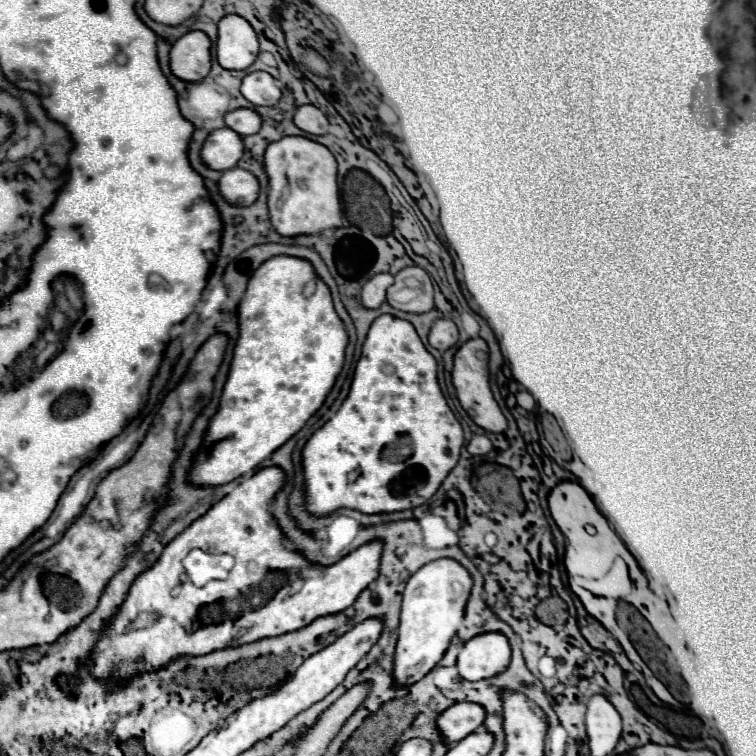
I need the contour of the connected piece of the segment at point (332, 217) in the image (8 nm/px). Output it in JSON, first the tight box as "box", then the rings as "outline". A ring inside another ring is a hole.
{"box":[264,136,342,234],"outline":[[[284,136],[266,148],[264,162],[270,178],[268,210],[278,234],[316,234],[328,228],[338,228],[342,224],[340,192],[336,182],[338,162],[324,144],[306,136]]]}

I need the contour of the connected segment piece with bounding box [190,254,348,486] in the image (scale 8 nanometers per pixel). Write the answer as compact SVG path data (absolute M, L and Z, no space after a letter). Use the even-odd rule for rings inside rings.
M280 254L266 260L248 282L248 288L238 306L238 322L240 338L234 350L234 360L222 392L220 408L210 420L202 448L202 452L206 452L212 446L212 454L208 460L196 458L194 468L190 470L192 484L220 486L254 470L274 450L278 450L298 430L302 430L308 418L318 412L344 364L348 332L334 310L328 284L316 274L312 262L306 258Z

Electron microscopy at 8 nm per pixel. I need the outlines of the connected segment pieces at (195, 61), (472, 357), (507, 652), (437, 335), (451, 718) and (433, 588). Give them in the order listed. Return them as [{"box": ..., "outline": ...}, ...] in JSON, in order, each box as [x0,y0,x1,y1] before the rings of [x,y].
[{"box":[170,30,212,82],"outline":[[[192,30],[178,38],[170,50],[172,72],[188,82],[198,82],[210,74],[212,42],[206,32]]]},{"box":[452,338,508,432],"outline":[[[482,338],[468,340],[460,346],[460,350],[454,356],[454,370],[452,370],[452,382],[456,386],[458,400],[462,408],[470,414],[470,418],[488,432],[504,432],[508,428],[508,422],[498,406],[498,402],[492,396],[490,382],[488,382],[488,344]]]},{"box":[456,632,512,680],"outline":[[[484,632],[484,636],[474,636],[464,644],[464,648],[458,654],[456,668],[464,680],[484,680],[504,672],[510,660],[512,660],[512,650],[510,650],[508,638],[502,632]]]},{"box":[428,318,458,352],"outline":[[[438,318],[432,324],[428,342],[430,342],[432,348],[436,348],[440,352],[446,352],[448,348],[452,348],[458,342],[458,328],[456,328],[456,324],[450,318]]]},{"box":[436,702,484,744],"outline":[[[456,702],[436,720],[436,726],[448,744],[466,738],[482,724],[484,724],[484,708],[480,708],[480,704],[474,702]]]},{"box":[394,558,474,686],"outline":[[[440,558],[426,564],[406,582],[394,654],[394,678],[398,684],[408,686],[418,682],[442,660],[460,622],[464,620],[472,584],[474,580],[470,572],[452,558]]]}]

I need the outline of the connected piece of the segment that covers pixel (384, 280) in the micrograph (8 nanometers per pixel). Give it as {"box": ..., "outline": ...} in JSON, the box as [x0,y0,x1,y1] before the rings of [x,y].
{"box":[362,272,394,308],"outline":[[[388,272],[372,276],[362,288],[362,304],[366,308],[378,308],[386,300],[386,290],[392,284],[392,280],[394,276]]]}

